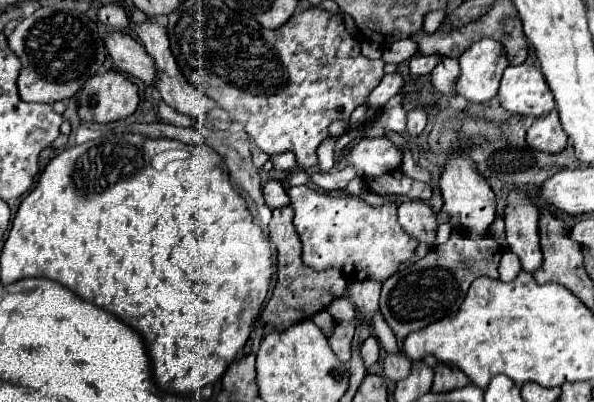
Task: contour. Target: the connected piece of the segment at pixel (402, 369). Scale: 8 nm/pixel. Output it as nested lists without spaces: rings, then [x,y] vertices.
[[[399,353],[399,355],[387,355],[385,365],[383,365],[383,375],[387,379],[391,379],[393,383],[397,383],[397,381],[405,379],[409,375],[409,371],[411,371],[411,363],[409,363],[409,359],[403,353]]]

